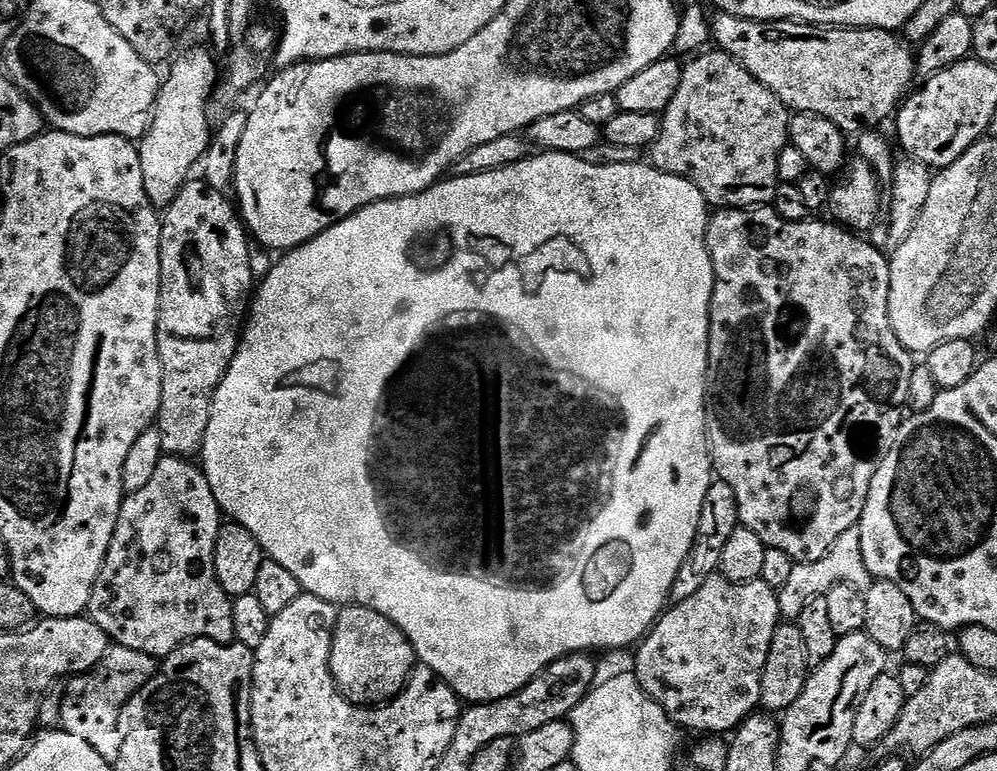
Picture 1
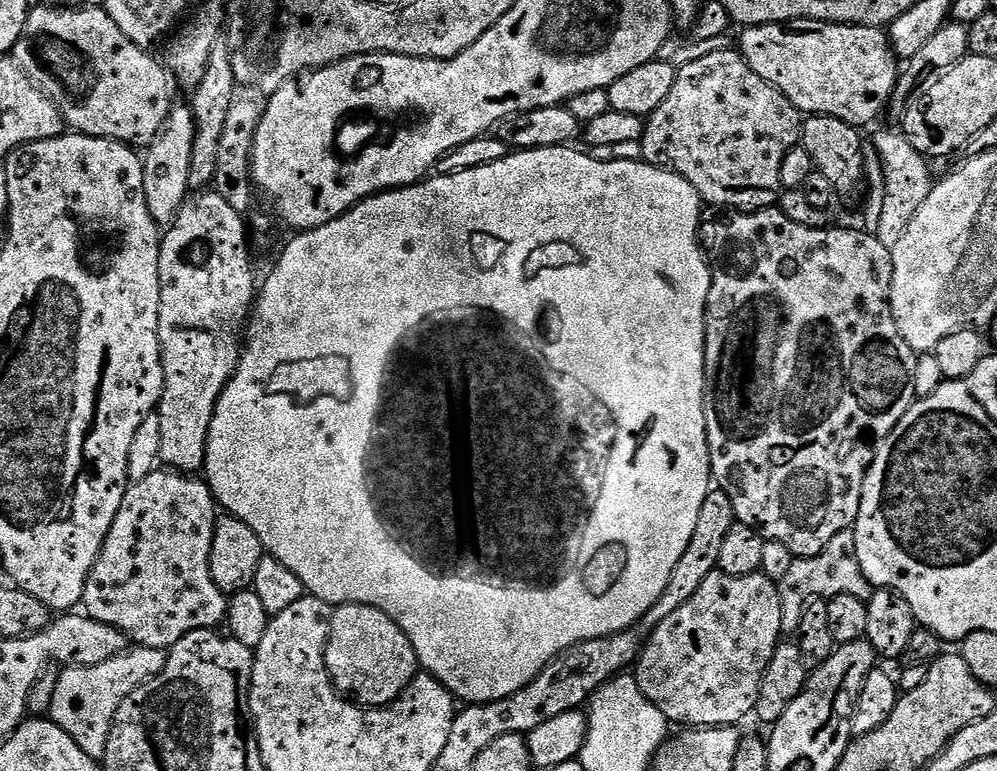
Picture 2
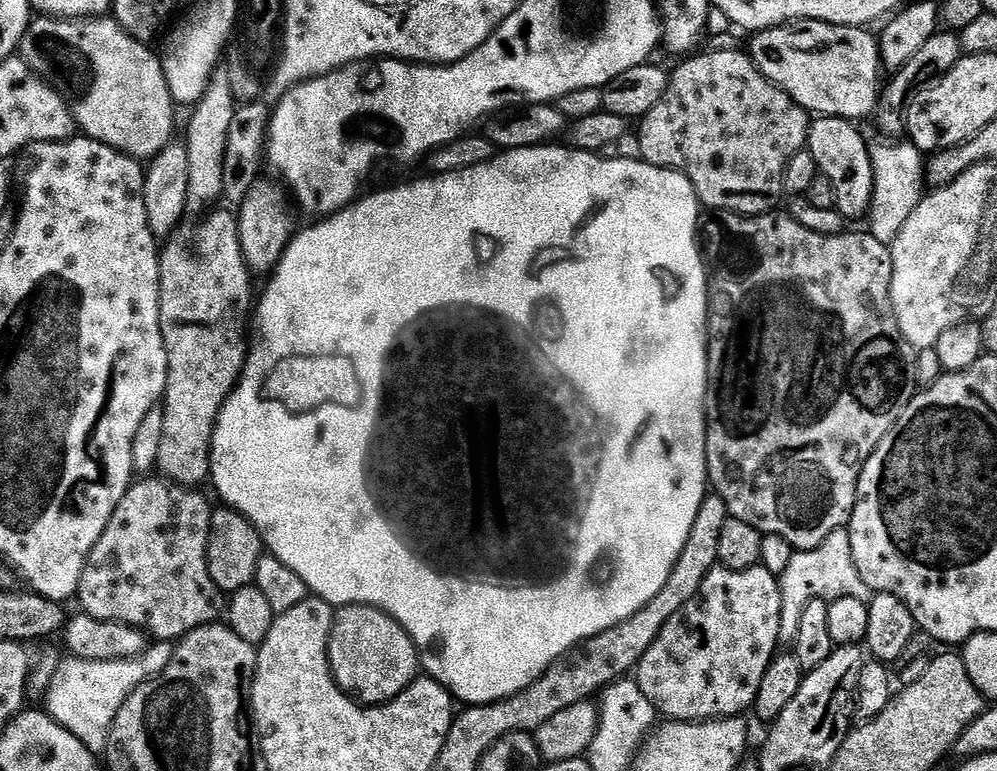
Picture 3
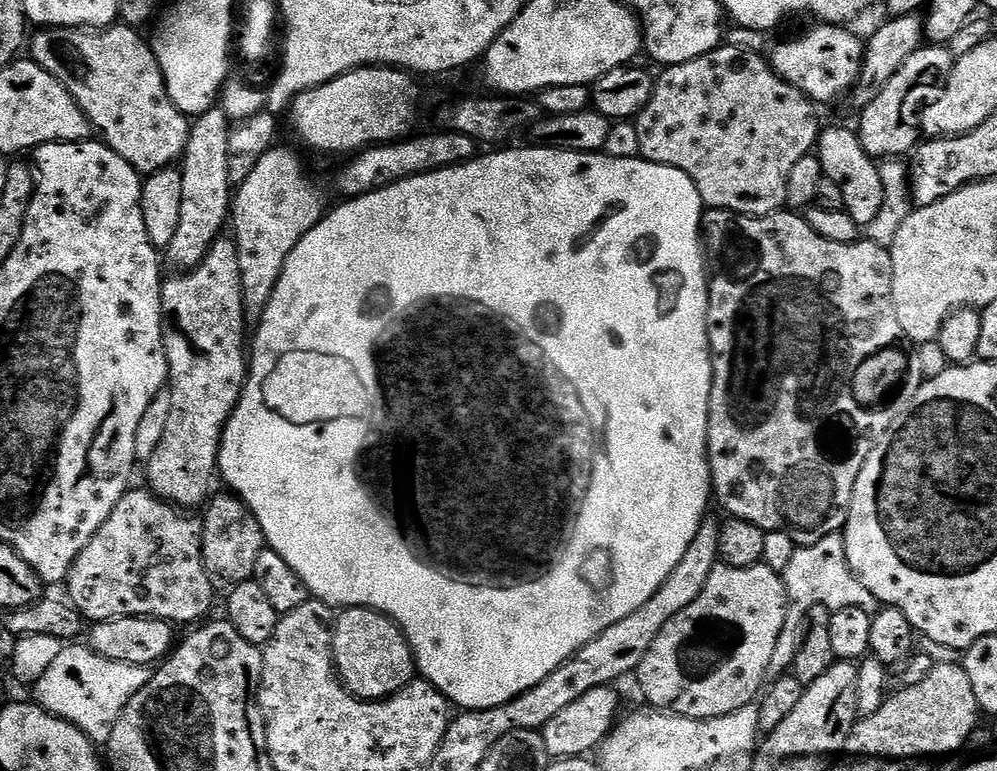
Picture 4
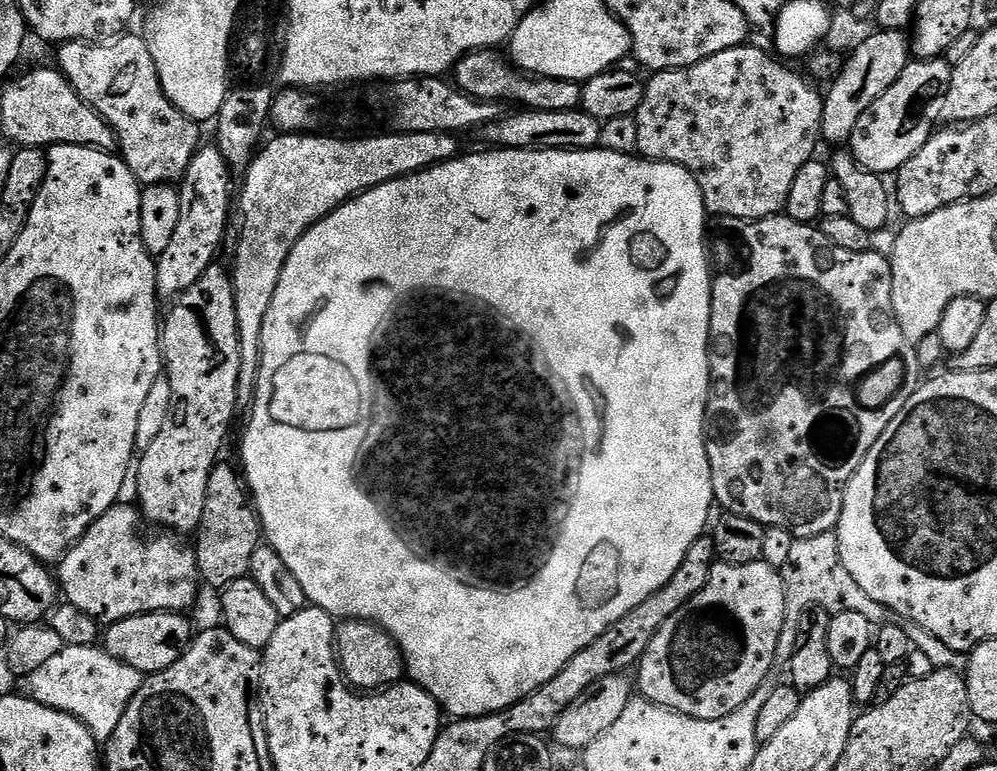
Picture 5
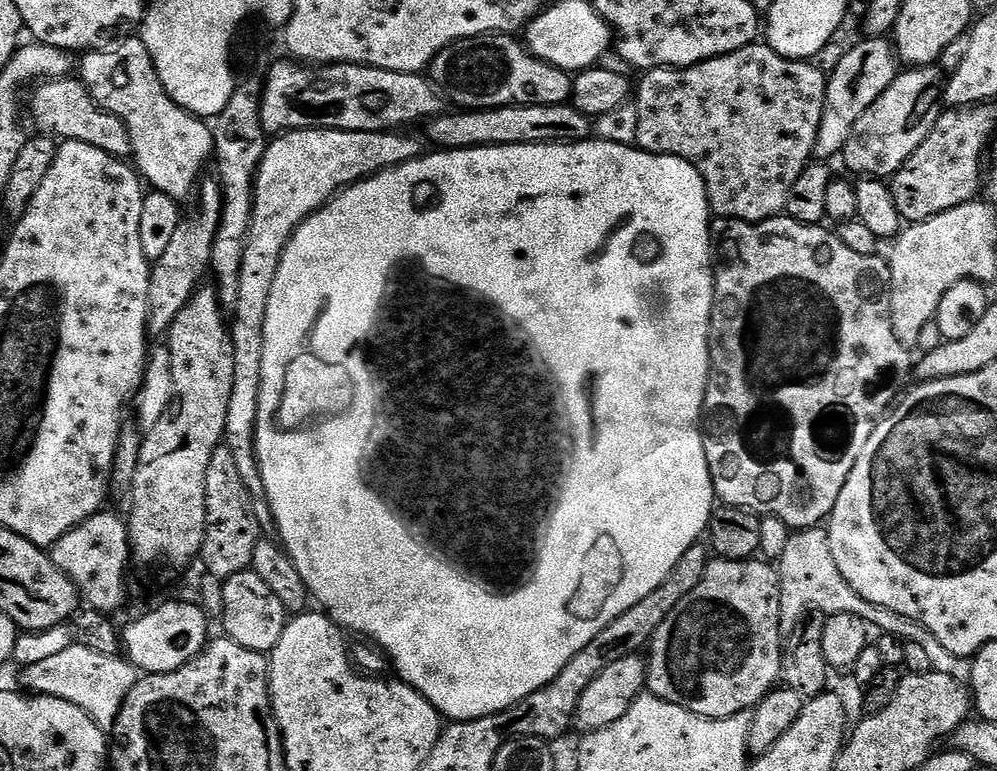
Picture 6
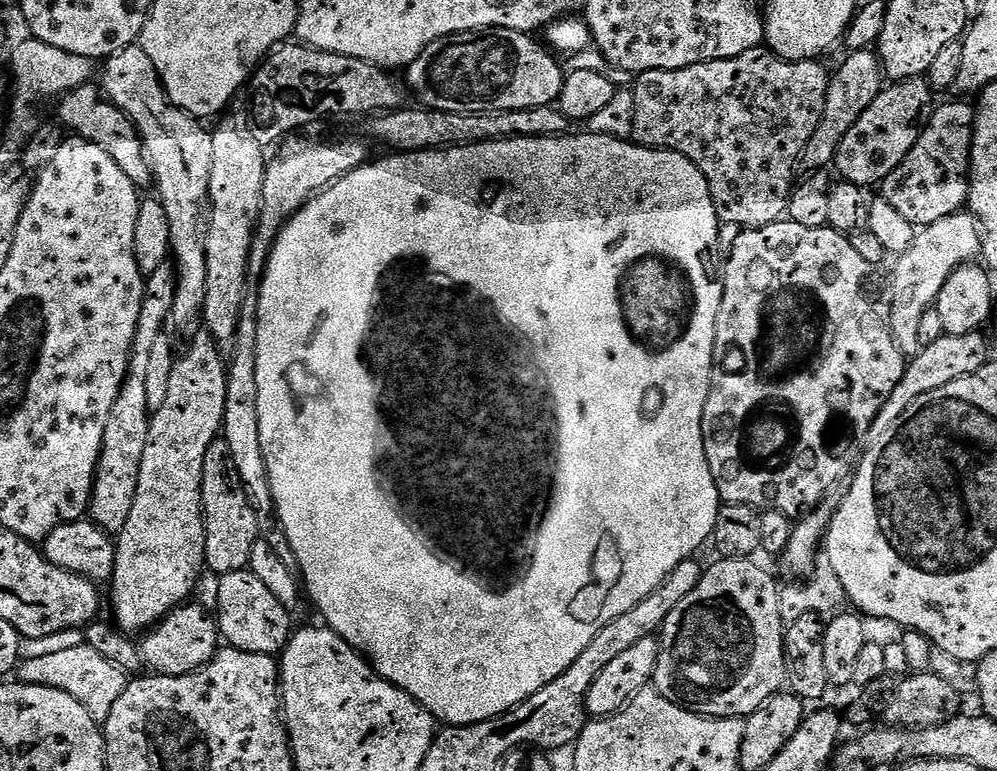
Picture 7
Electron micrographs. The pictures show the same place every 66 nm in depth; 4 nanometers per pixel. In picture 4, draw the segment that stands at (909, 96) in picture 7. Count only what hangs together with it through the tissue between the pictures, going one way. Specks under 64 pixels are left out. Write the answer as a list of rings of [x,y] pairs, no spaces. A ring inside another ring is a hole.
[[[922,46],[917,52],[910,54],[910,58],[906,58],[894,78],[890,78],[890,82],[886,82],[886,86],[882,86],[880,92],[859,113],[858,135],[866,154],[874,158],[904,158],[917,147],[917,129],[904,128],[904,103],[915,88],[932,88],[935,84],[947,84],[953,63],[952,52],[946,46]]]

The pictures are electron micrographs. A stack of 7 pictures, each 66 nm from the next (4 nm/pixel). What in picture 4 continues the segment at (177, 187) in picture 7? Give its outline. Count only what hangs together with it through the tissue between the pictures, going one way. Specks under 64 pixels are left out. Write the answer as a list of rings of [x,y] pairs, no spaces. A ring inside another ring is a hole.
[[[113,26],[93,34],[78,28],[44,28],[36,37],[31,37],[31,59],[36,61],[42,70],[54,74],[62,86],[78,102],[78,106],[88,116],[93,129],[100,132],[99,139],[113,148],[119,156],[126,158],[141,174],[151,174],[163,168],[173,167],[183,157],[188,141],[189,117],[174,106],[166,90],[164,75],[160,63],[152,52],[152,45],[147,39],[139,36],[132,26]]]

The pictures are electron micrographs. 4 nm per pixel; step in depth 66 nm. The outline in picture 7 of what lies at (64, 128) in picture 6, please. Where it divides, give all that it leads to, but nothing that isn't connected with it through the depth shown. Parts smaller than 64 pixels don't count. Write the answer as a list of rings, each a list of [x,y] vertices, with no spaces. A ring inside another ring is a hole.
[[[89,82],[81,88],[75,88],[59,101],[59,123],[79,139],[94,142],[94,146],[102,146],[102,150],[106,150],[106,154],[110,154],[110,158],[118,162],[118,167],[126,173],[126,178],[130,178],[130,182],[136,184],[137,189],[151,189],[154,184],[151,166],[148,164],[144,143],[140,140],[134,122],[120,107],[107,99],[97,85],[96,88],[94,85],[95,83]]]

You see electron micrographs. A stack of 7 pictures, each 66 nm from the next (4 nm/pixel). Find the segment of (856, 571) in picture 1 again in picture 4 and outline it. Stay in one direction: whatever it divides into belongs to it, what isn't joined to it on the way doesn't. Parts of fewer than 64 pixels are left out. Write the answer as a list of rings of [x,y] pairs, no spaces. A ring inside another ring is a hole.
[[[840,532],[822,538],[822,542],[805,544],[797,547],[794,558],[790,558],[790,566],[782,574],[784,589],[788,595],[788,613],[782,634],[778,634],[778,646],[774,646],[774,658],[768,667],[768,680],[774,681],[789,675],[796,657],[796,646],[802,635],[802,618],[814,606],[826,606],[831,612],[857,608],[866,610],[866,614],[875,616],[882,605],[879,600],[862,586],[862,582],[854,574],[846,556],[846,542]]]

